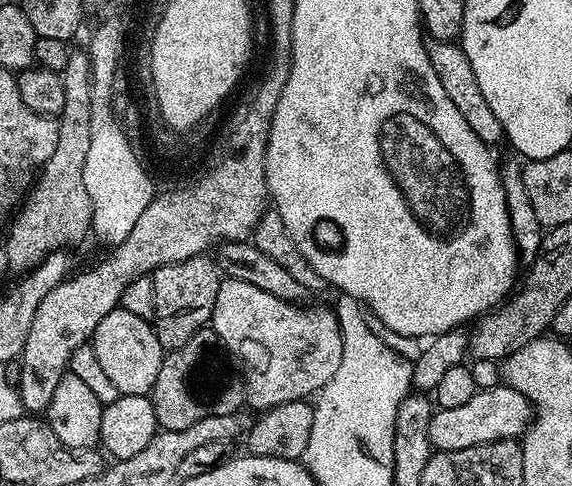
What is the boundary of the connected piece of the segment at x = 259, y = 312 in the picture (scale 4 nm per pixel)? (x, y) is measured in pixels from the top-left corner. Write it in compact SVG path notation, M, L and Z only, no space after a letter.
M234 277L222 280L221 286L219 287L219 295L215 295L215 311L213 312L211 328L217 332L217 337L221 341L221 344L225 346L226 350L228 350L238 362L240 362L239 360L245 361L246 369L243 369L243 380L245 383L245 405L248 406L248 408L251 407L257 409L256 411L264 411L279 407L283 403L303 401L312 398L325 388L325 385L331 379L331 375L335 375L336 369L339 368L339 363L343 363L343 347L337 347L337 341L340 339L341 335L327 335L325 331L321 331L321 333L317 333L317 331L303 331L301 327L309 327L309 325L299 325L299 323L307 323L307 321L315 321L315 323L337 321L336 312L334 312L332 308L307 310L301 308L305 307L298 307L296 304L279 299L267 291L262 291L260 287L254 287L252 283L240 281Z

